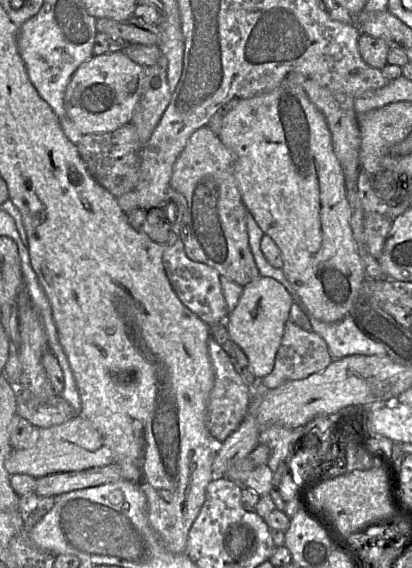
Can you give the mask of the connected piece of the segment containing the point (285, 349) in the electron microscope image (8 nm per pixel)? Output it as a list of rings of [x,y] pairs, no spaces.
[[[288,320],[281,344],[276,353],[273,370],[270,374],[260,379],[260,383],[268,389],[274,389],[287,381],[301,380],[308,376],[323,371],[333,357],[325,340],[314,331],[306,331]]]

